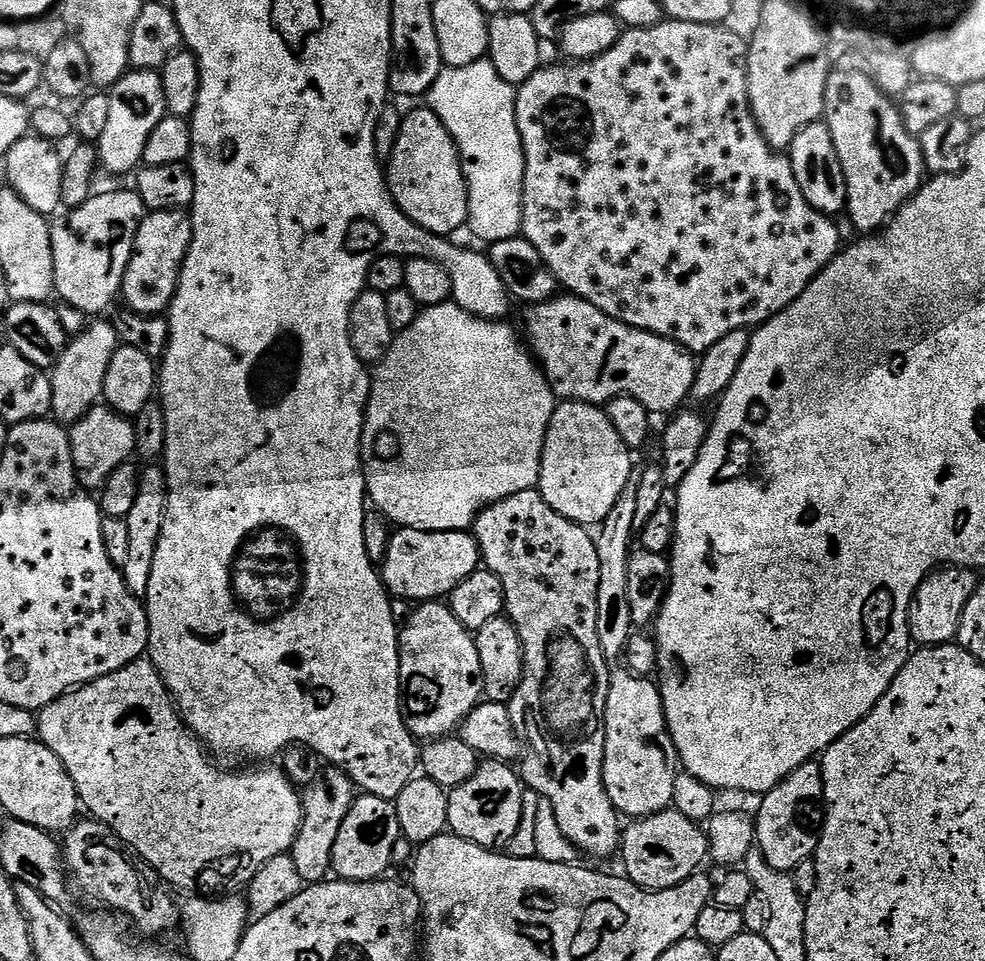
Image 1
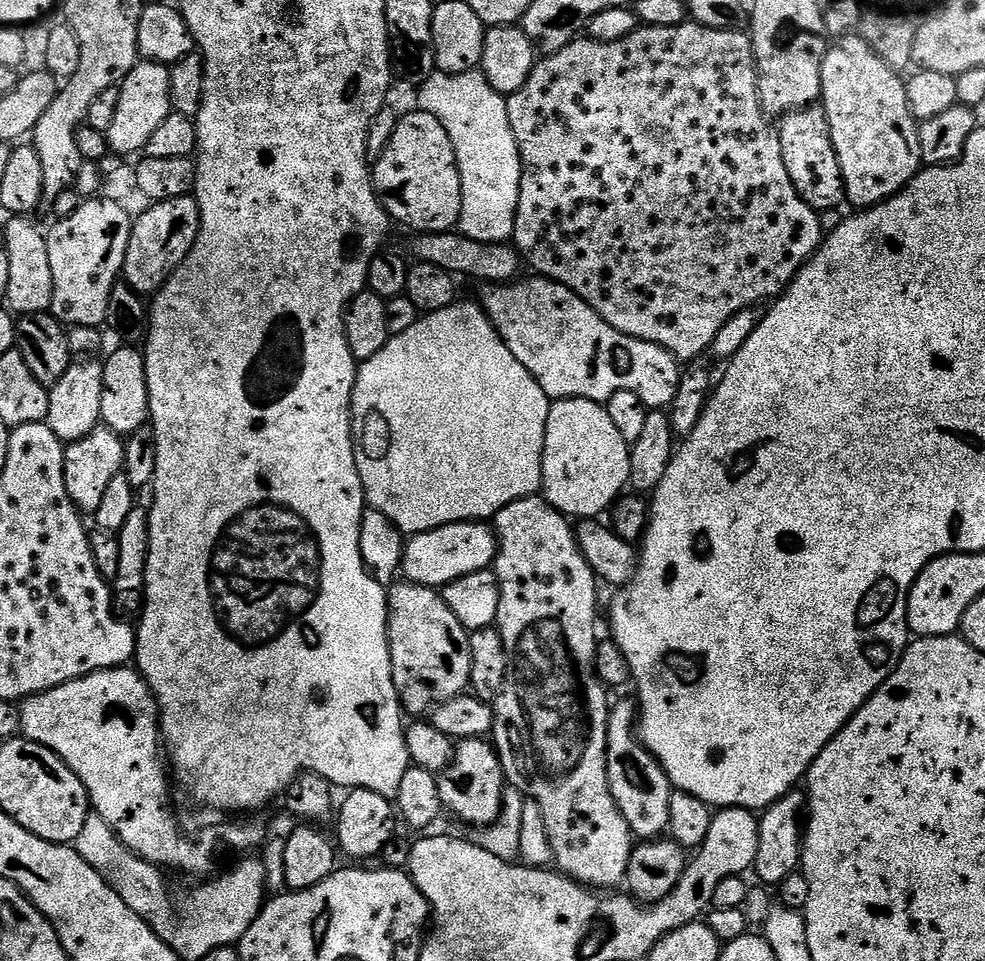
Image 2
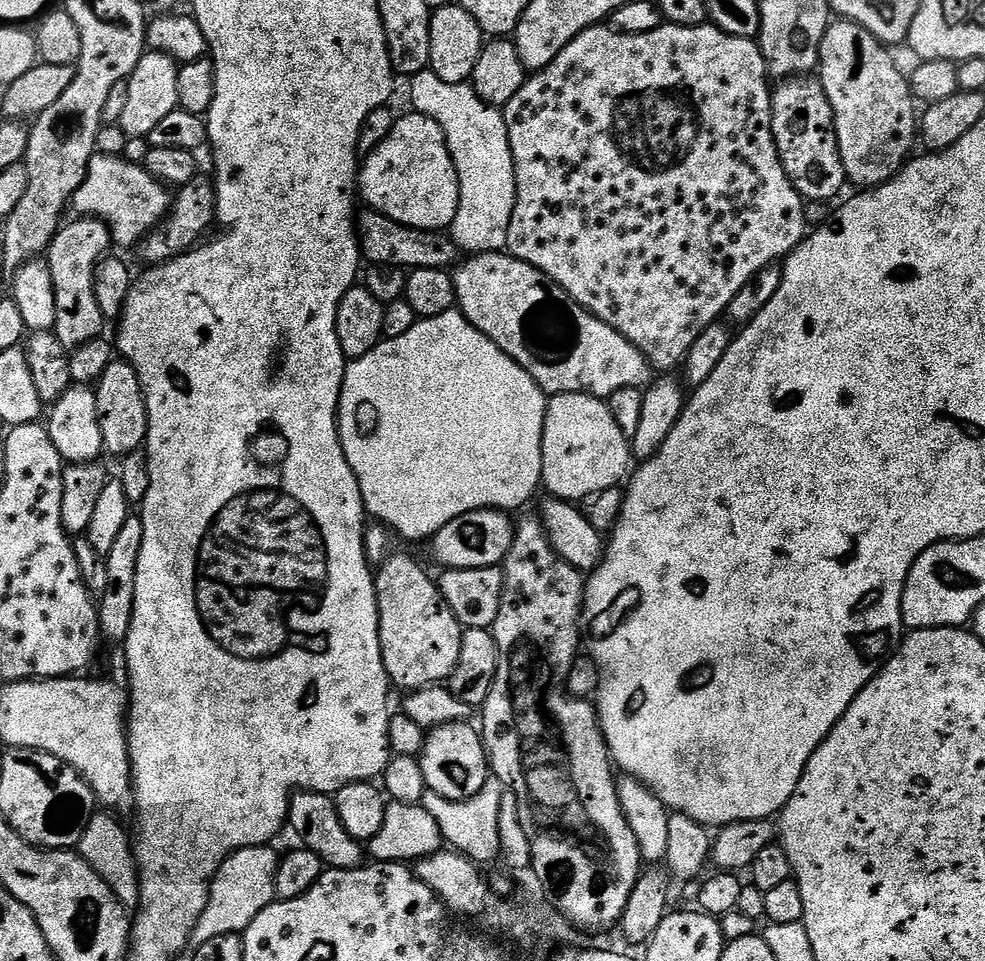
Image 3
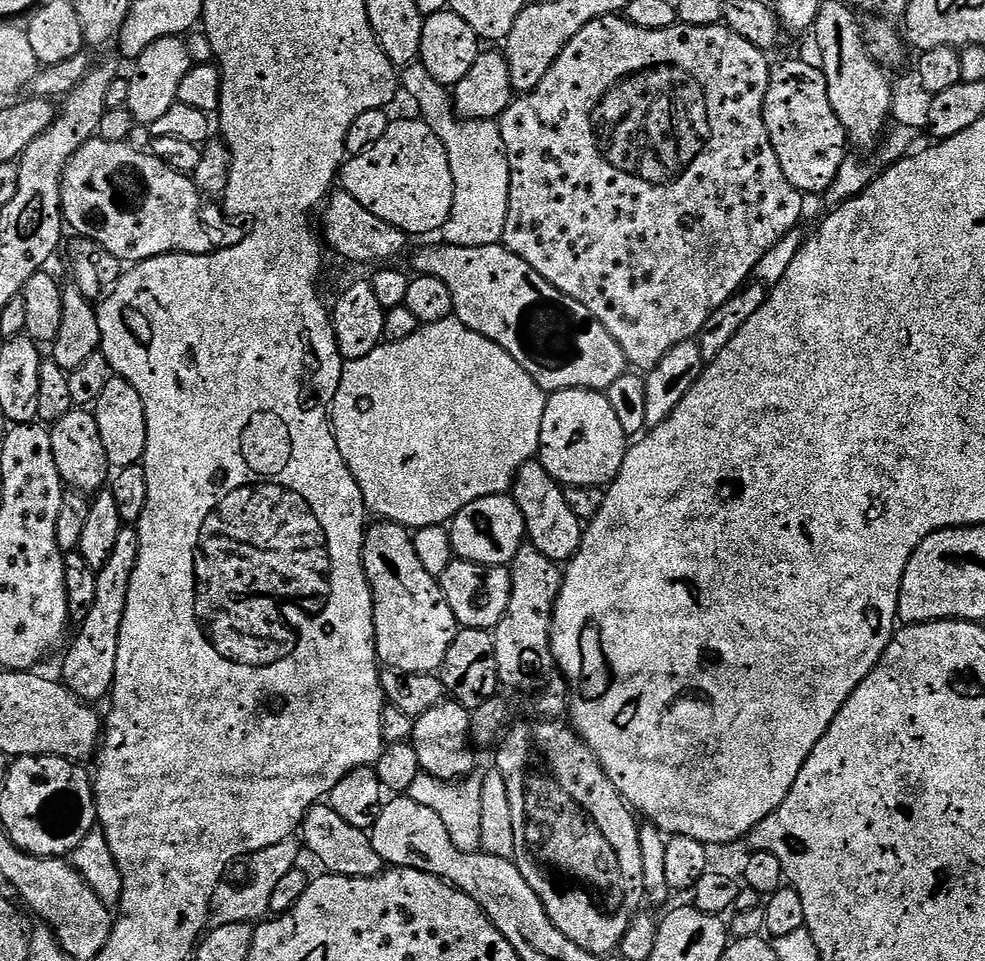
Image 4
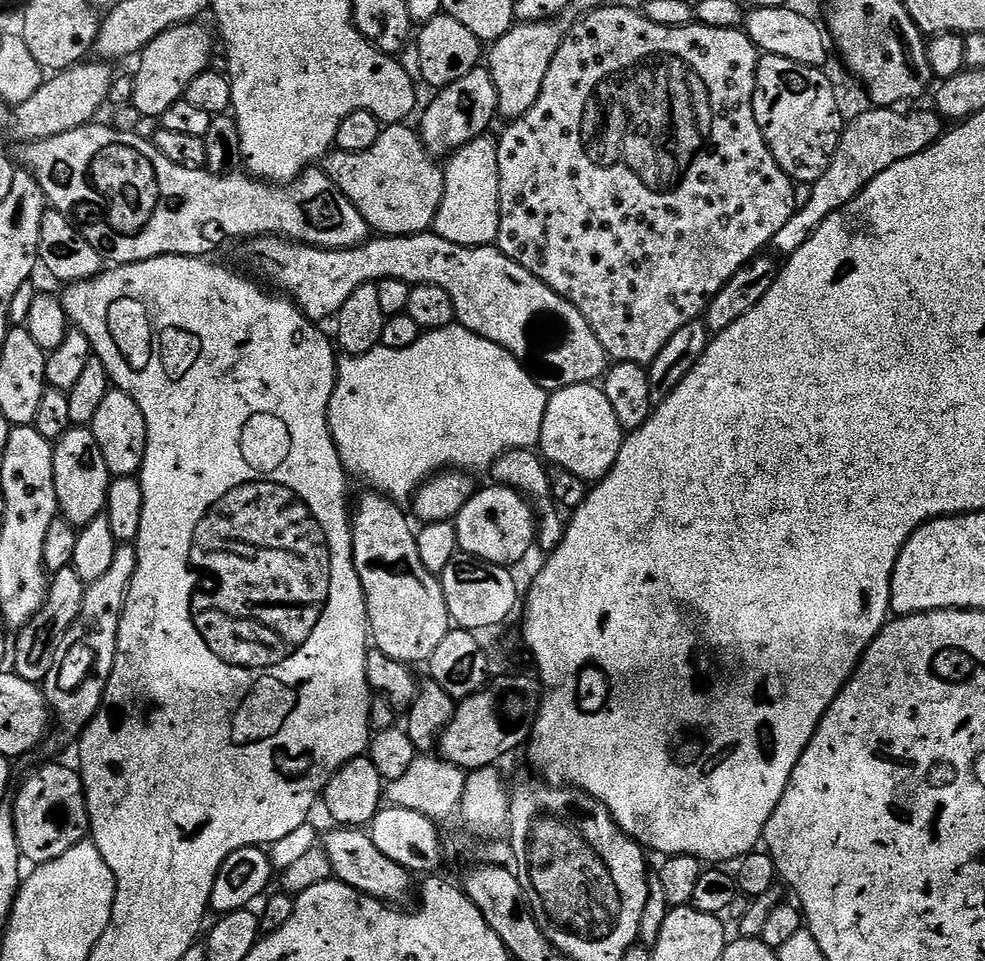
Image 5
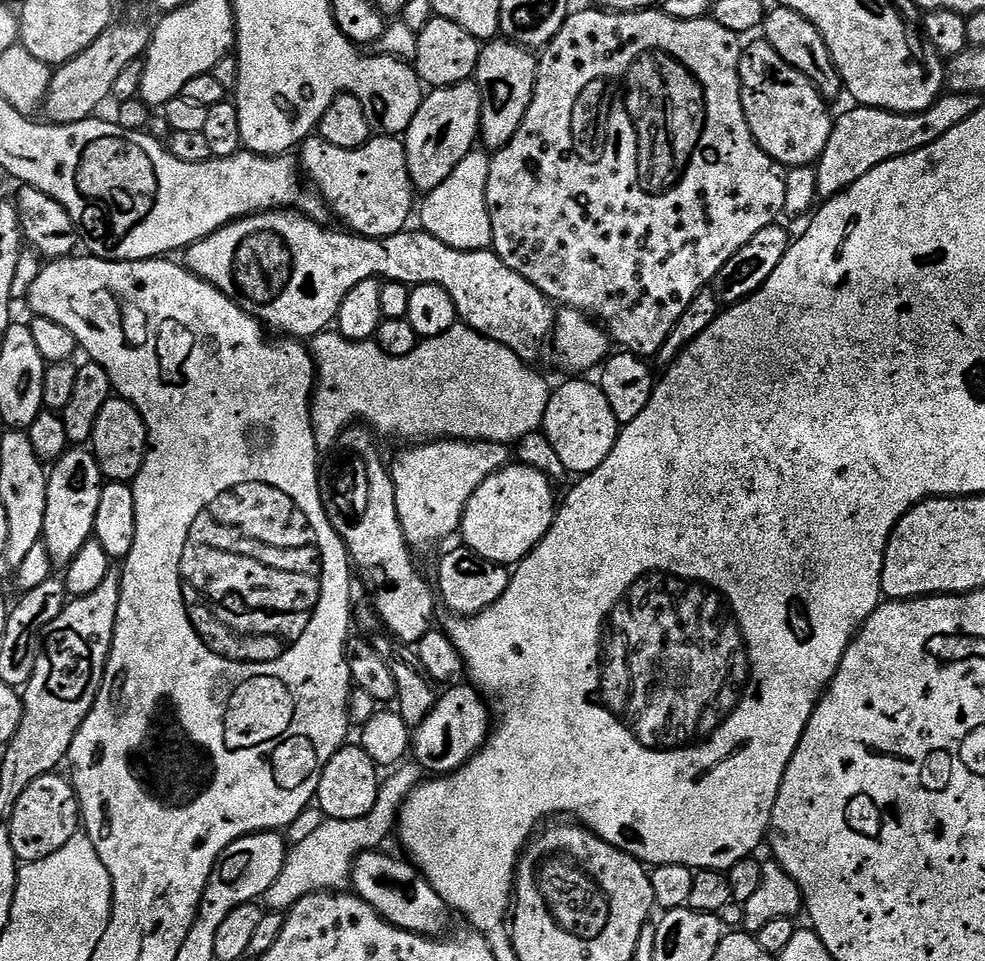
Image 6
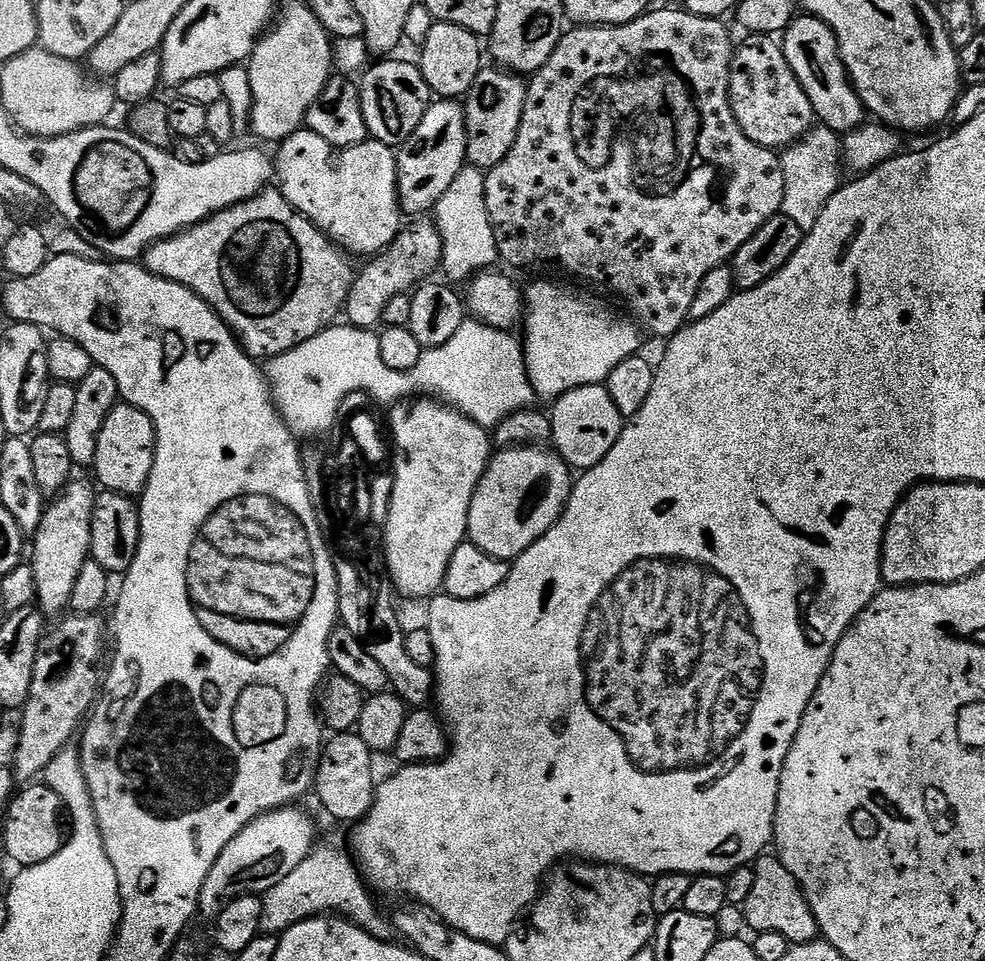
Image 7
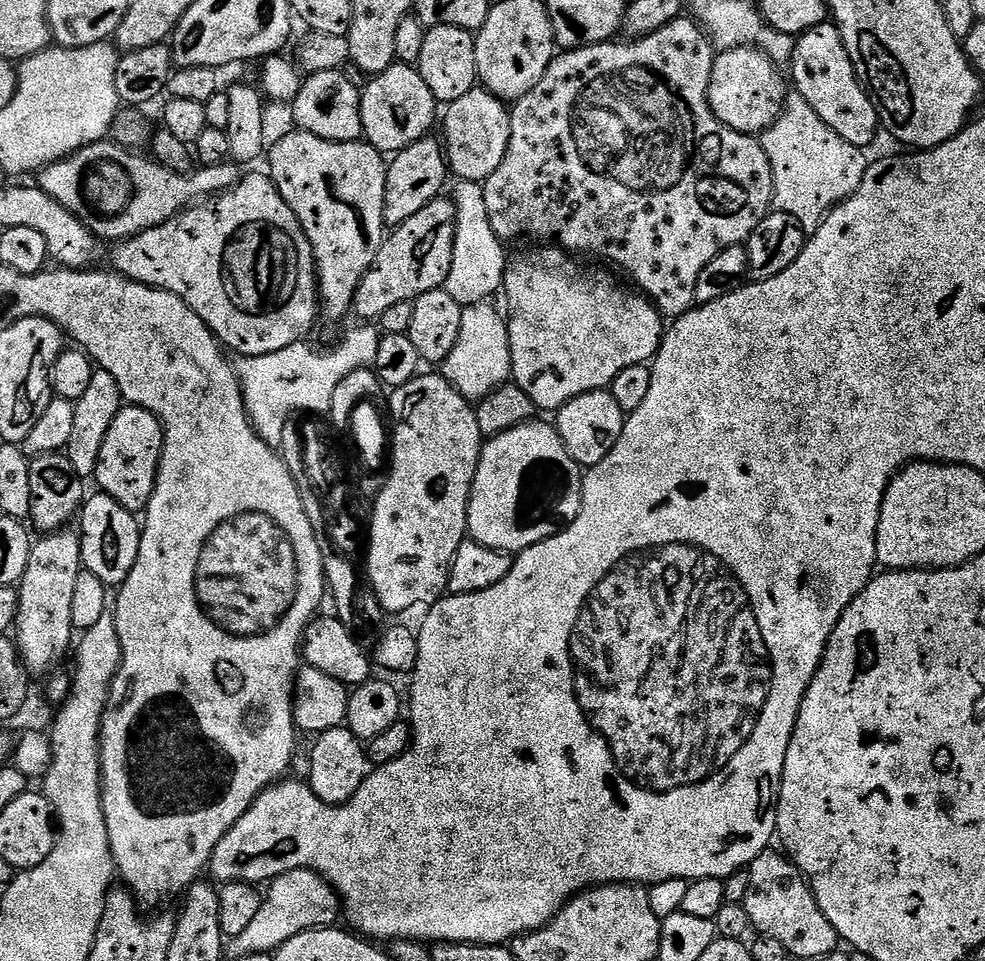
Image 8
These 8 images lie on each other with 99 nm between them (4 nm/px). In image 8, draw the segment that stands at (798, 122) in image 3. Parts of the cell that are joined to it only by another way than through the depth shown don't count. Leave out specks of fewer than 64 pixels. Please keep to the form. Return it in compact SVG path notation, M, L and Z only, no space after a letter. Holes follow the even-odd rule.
M726 48L716 52L716 61L710 70L710 90L708 91L708 101L710 102L710 110L718 118L718 122L722 122L726 126L730 126L730 130L738 130L744 132L747 136L756 136L762 134L770 125L779 117L786 107L786 99L788 90L784 86L786 84L786 76L782 73L781 65L778 65L769 58L761 48Z

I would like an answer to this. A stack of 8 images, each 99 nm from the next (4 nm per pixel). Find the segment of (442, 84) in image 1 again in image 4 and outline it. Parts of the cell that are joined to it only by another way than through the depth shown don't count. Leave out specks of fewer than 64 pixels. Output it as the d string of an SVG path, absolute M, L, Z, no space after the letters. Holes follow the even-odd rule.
M420 63L409 64L402 72L402 88L409 92L420 104L428 104L426 119L428 125L438 134L446 154L450 158L450 174L454 174L454 206L450 218L442 229L443 243L454 246L490 246L501 243L506 226L506 210L510 202L510 162L506 146L502 142L500 125L496 120L466 120L456 115L453 97L445 85L434 82Z

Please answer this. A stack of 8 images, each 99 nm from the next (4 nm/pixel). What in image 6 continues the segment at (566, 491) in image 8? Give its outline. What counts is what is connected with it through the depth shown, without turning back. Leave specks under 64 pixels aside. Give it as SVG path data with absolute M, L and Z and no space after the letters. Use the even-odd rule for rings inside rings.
M519 462L500 468L470 498L464 511L463 543L495 564L515 566L531 554L556 521L558 496L552 480L536 468Z

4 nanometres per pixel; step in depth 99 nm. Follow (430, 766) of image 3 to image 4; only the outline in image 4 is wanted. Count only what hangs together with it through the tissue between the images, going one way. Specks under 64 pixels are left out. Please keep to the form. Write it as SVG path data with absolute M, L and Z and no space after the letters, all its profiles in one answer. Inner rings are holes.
M455 702L435 704L426 714L415 717L410 743L414 754L418 754L421 773L449 782L460 782L473 775L476 756L472 753L471 731L472 712Z

